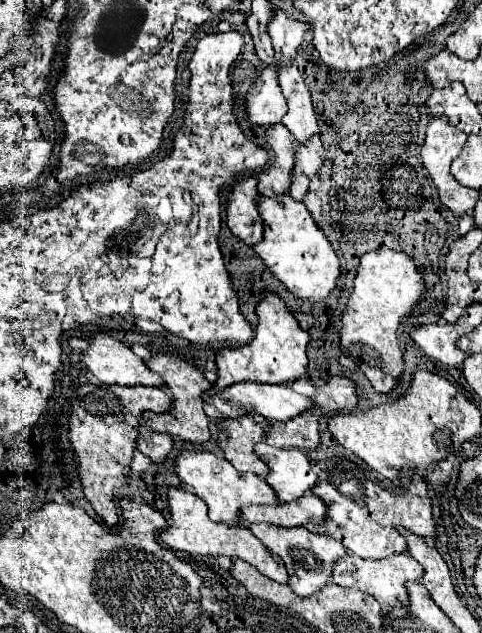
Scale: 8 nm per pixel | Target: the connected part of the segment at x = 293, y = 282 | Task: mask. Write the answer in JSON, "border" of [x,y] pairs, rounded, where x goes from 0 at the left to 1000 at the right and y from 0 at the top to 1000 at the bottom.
{"border":[[[604,308],[571,314],[537,311],[537,336],[550,352],[550,374],[537,387],[529,387],[533,403],[612,469],[645,479],[674,479],[707,438],[703,406],[695,403],[678,371],[649,352],[637,327]]]}

